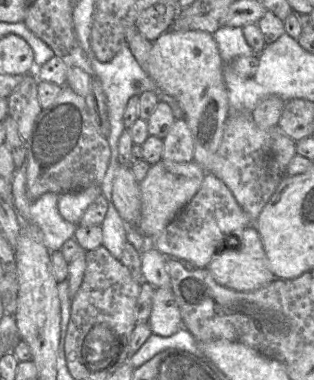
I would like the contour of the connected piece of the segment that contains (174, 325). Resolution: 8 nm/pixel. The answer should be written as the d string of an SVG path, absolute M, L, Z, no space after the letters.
M155 287L148 324L153 334L163 337L173 335L182 327L181 312L170 287Z

